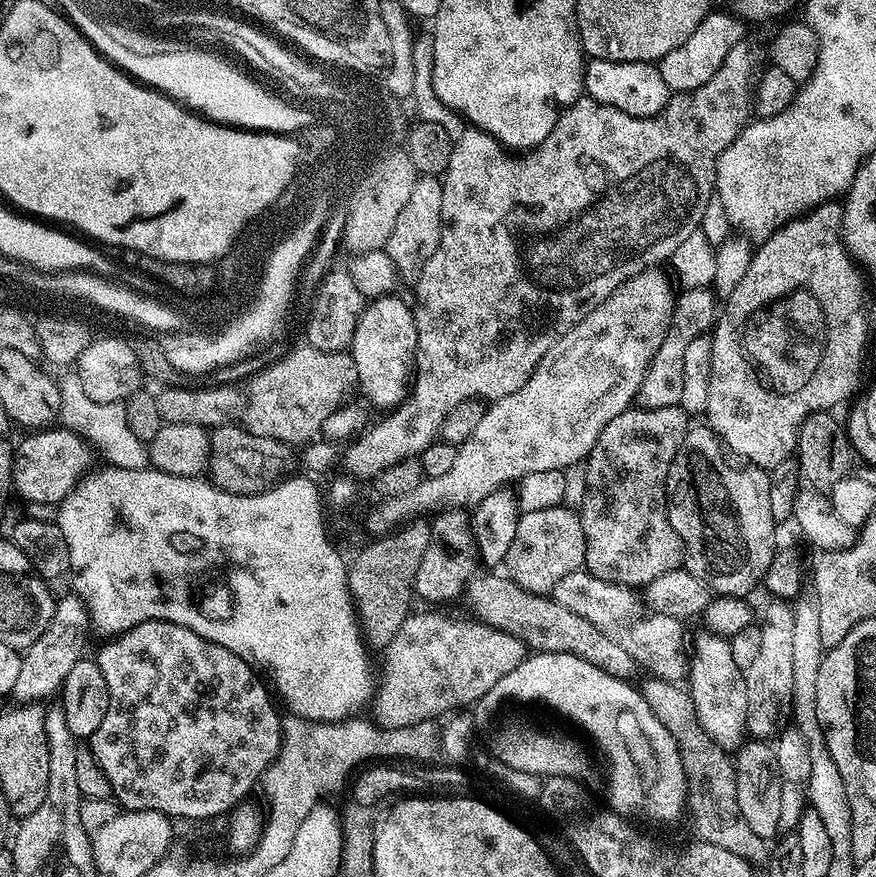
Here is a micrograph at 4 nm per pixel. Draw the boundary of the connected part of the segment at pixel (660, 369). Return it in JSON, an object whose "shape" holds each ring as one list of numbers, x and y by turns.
{"shape":[[705,288,683,289,673,303,672,322,662,345,655,351,654,358,643,376,642,386,636,392,635,405,646,409,662,409,680,403,683,387,684,351,692,341,705,335,716,321,715,295]]}

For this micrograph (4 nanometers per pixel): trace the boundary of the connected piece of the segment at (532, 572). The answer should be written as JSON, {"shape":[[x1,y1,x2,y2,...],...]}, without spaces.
{"shape":[[563,506,525,512,519,517,514,540,502,563,508,579,527,592,551,593,554,585,566,574,574,574,584,568,586,538,579,515]]}

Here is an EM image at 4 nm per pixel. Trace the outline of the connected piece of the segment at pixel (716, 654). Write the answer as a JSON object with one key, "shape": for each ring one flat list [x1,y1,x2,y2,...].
{"shape":[[703,635,696,640,692,660,690,656,686,687,692,693,694,710,698,714,698,722,702,722,702,730,714,738,723,752,732,754,746,743,746,678,744,670,734,662,734,654,725,637]]}

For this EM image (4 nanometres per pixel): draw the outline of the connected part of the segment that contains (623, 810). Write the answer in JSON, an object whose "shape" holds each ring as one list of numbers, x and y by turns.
{"shape":[[538,652,525,655,522,663,514,666,514,670,510,670,510,674,506,674,506,678,498,678,498,682,494,682,494,690,490,690,480,699,475,705,474,711,476,711,476,720,480,723,485,738,488,739,488,748,497,756,495,759,499,763,510,766,514,770,530,772,541,778,549,776,575,777,580,774,576,772,580,772,584,768,584,748,593,744,594,747,600,748,605,762,608,763,609,801,607,800,607,803,613,811,619,812,625,818,645,816,648,820,672,820,679,812,682,812,686,804,686,781,678,754,678,746,674,742,674,738,670,738,670,730,666,730,666,726,662,726,662,722,658,722,658,718,654,718,654,710,650,710,650,706,646,706,646,698,642,698,639,687,632,685,631,688,630,685,631,683,628,680,614,678,610,674,606,674,606,670,598,670,598,666,590,666,590,662,582,662,582,658,574,658,574,654]]}

